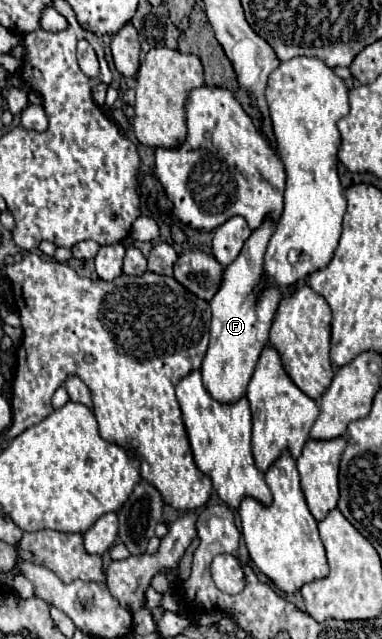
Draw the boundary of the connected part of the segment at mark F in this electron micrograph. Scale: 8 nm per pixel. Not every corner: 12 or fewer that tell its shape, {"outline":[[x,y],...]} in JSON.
{"outline":[[275,221],[251,233],[209,301],[203,385],[245,395],[283,295],[255,291]]}

